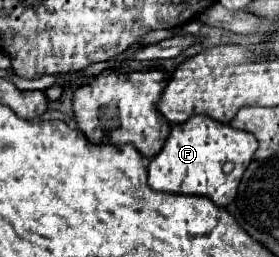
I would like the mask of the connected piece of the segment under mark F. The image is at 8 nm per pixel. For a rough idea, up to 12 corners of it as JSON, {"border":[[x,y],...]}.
{"border":[[195,115],[149,161],[149,187],[235,199],[251,133]]}

